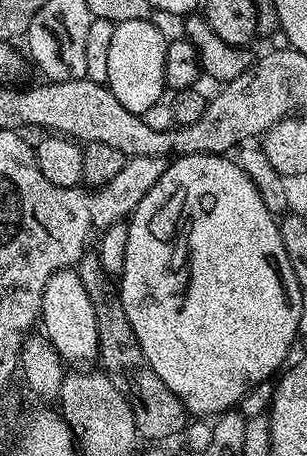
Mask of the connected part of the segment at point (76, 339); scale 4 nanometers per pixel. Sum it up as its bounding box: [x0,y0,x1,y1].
[40,270,101,365]

